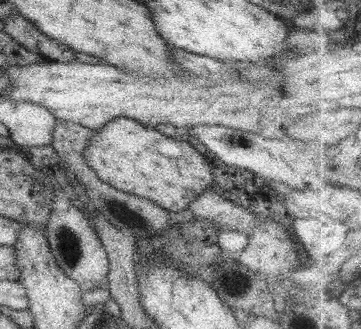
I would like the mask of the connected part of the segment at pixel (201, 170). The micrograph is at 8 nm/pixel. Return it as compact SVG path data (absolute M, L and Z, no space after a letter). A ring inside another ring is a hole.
M116 118L114 121L108 122L101 132L97 132L93 142L87 145L85 162L103 182L109 182L111 186L125 190L129 194L149 198L157 206L171 210L171 212L187 210L189 202L195 200L213 182L213 172L211 172L213 168L211 168L209 160L203 154L199 154L189 142L173 140L153 128L141 126L139 122L135 122L131 118Z

